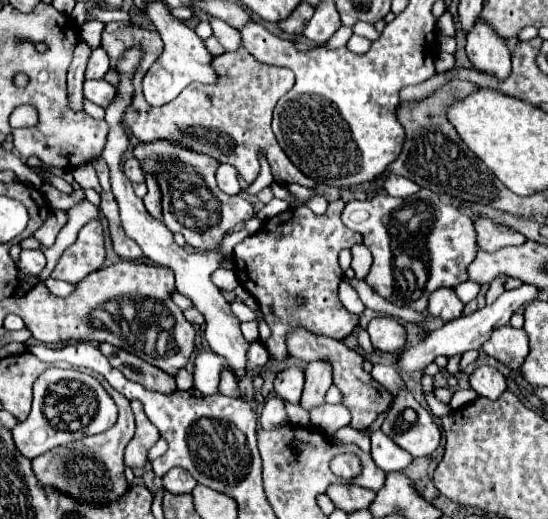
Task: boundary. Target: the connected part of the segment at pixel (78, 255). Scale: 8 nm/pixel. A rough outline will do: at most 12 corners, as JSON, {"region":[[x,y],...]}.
{"region":[[89,221],[51,277],[79,283],[101,269],[103,227]]}

